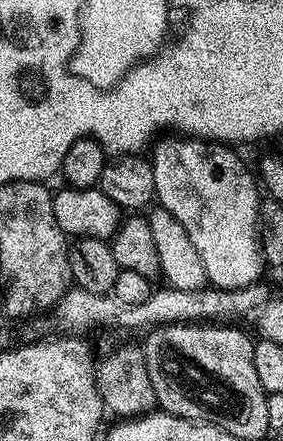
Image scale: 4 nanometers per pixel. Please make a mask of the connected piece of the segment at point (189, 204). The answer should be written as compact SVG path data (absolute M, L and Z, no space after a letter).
M193 136L159 137L153 143L154 154L150 163L156 176L157 205L163 206L180 224L184 224L192 244L196 244L196 252L200 252L200 260L204 260L206 281L221 290L235 290L255 285L264 271L262 248L258 244L258 203L260 186L255 175L242 163L237 149L221 142L207 142Z

